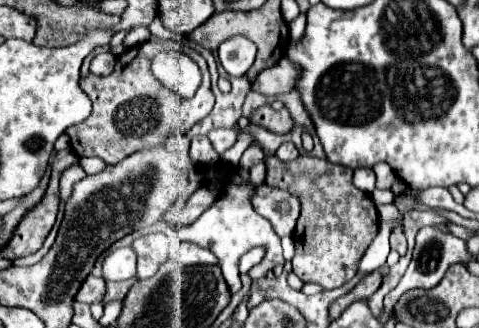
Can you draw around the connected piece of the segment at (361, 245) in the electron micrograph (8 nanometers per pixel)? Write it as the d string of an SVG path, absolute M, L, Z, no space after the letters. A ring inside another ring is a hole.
M271 155L267 157L265 163L267 163L267 185L291 191L301 203L301 215L293 231L293 241L295 241L293 271L297 273L297 277L305 283L317 283L323 289L335 289L351 281L357 273L359 257L369 247L371 239L375 239L375 235L379 233L379 215L375 203L367 193L359 191L353 185L353 171L343 165L329 163L327 159L317 159L309 155L297 157L291 163L281 163L275 155Z

